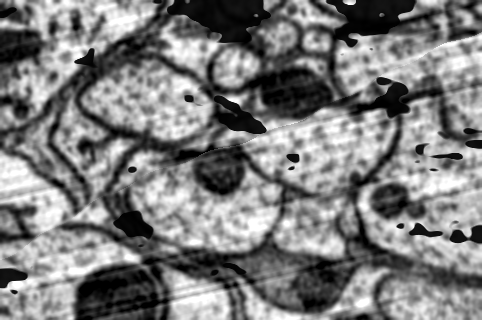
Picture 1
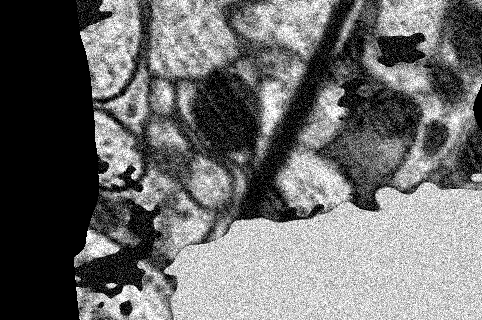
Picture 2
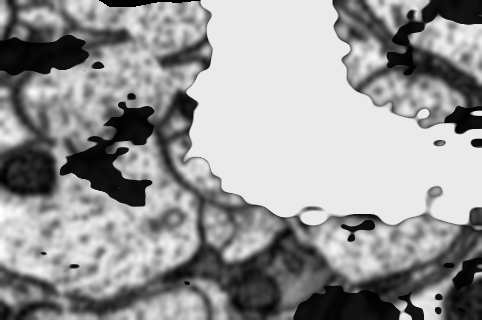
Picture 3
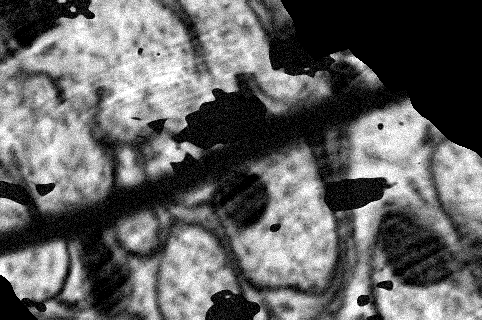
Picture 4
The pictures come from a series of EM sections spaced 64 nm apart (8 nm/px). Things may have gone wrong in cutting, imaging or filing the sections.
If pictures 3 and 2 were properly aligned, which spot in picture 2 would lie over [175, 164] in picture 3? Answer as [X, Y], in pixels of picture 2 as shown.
[296, 67]

